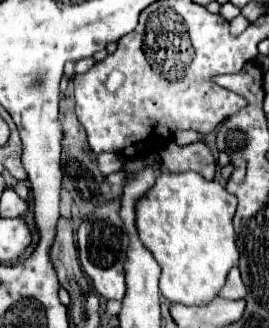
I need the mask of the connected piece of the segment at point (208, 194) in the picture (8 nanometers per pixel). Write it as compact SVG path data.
M161 171L155 185L137 201L135 205L135 227L141 243L151 251L155 261L161 267L159 289L161 295L171 303L183 305L203 305L209 303L219 289L225 285L225 277L233 265L237 265L239 251L235 247L233 233L233 215L237 199L227 193L217 181L207 181L199 173L169 173Z

